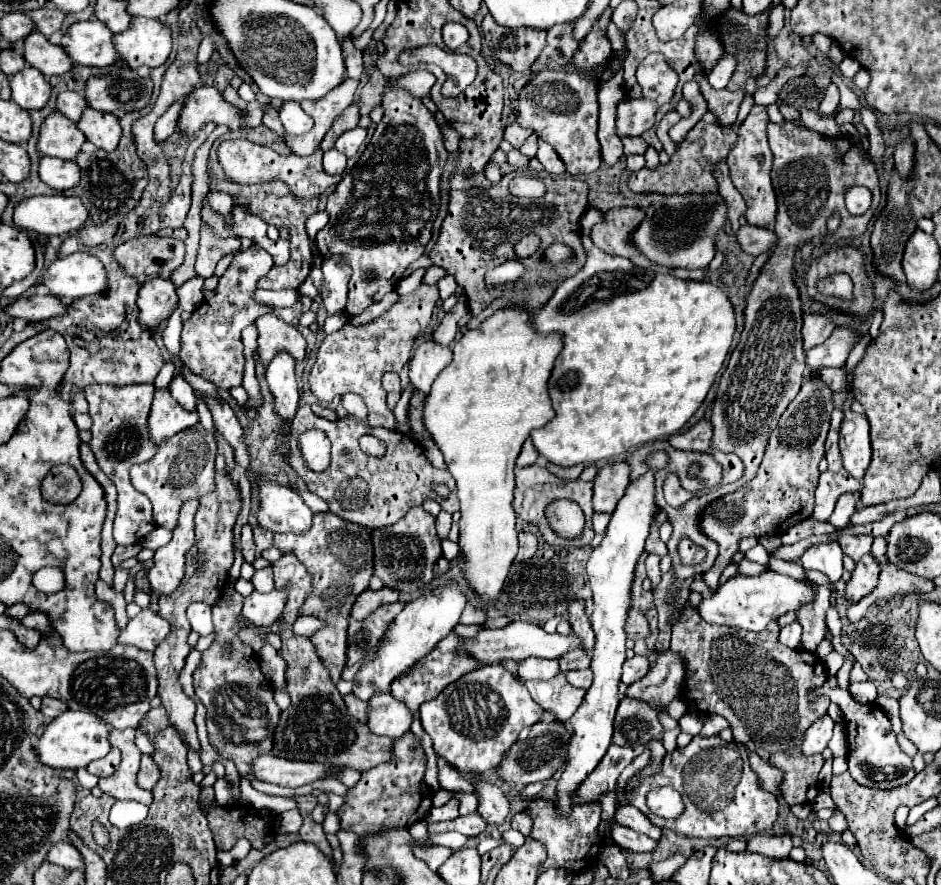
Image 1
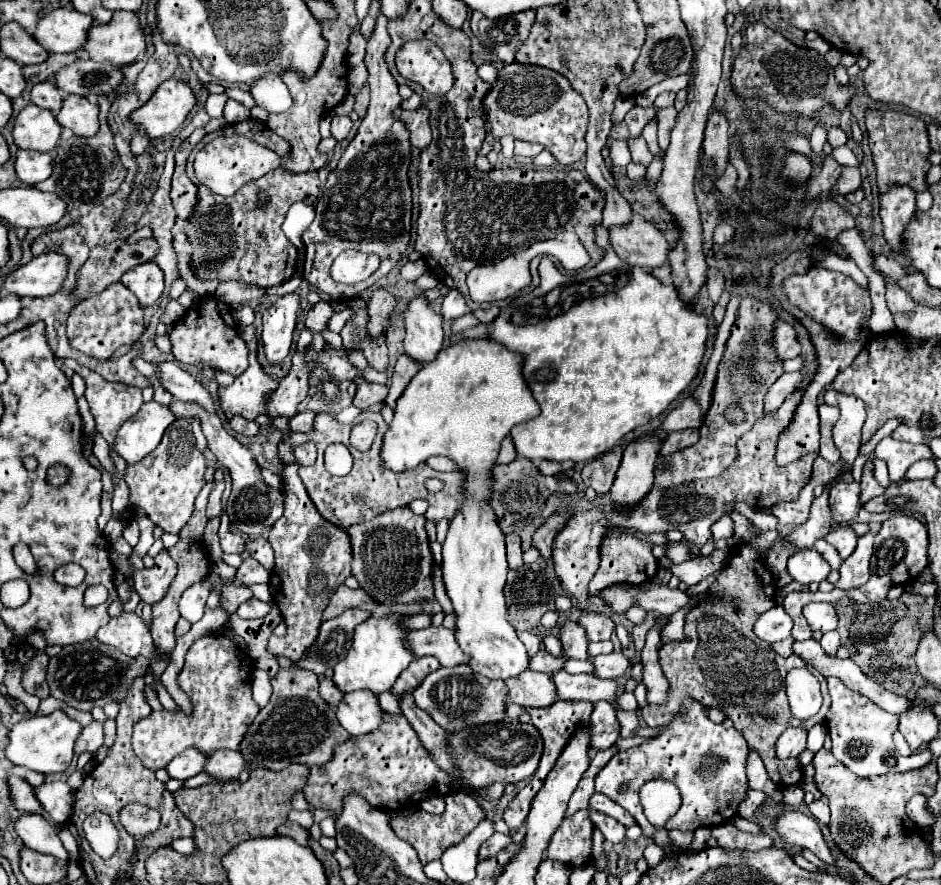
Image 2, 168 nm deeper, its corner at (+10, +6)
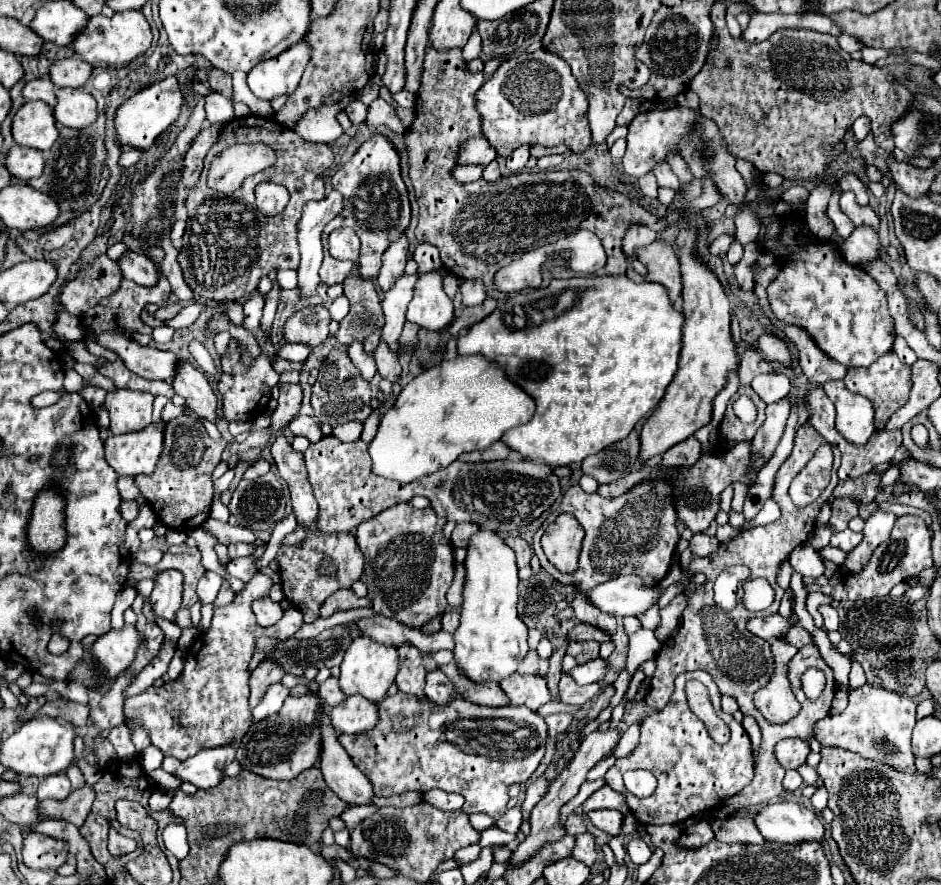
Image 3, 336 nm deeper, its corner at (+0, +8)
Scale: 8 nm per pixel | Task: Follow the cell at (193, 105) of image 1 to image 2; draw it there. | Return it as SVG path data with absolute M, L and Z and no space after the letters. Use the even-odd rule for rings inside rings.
M168 79L146 105L134 111L132 121L142 127L150 139L164 137L178 131L194 107L196 93L184 81Z

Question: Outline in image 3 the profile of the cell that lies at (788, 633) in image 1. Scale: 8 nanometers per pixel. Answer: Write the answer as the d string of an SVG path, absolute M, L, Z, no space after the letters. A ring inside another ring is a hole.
M774 613L774 615L768 615L768 617L754 617L746 623L746 629L760 637L760 639L766 639L766 641L774 641L778 639L792 623L788 623L782 615Z

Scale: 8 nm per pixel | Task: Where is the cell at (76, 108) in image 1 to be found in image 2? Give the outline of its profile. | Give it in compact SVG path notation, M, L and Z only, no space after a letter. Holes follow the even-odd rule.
M42 81L42 83L34 85L30 97L32 97L34 105L48 109L52 113L58 113L62 107L62 101L64 101L64 97L62 97L62 93L54 81Z

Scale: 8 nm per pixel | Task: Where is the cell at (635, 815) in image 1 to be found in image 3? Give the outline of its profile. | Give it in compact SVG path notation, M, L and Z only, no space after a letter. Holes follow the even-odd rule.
M604 785L598 791L594 791L582 803L582 809L584 809L584 813L590 813L594 809L618 809L620 813L628 813L630 811L628 805L626 805L626 797L622 793L618 793L618 791L614 791L610 785ZM586 805L590 805L590 807L586 807ZM596 805L620 805L620 809L618 807L596 807Z

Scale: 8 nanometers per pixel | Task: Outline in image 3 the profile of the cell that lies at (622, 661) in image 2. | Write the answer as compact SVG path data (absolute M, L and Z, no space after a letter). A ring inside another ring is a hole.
M598 657L594 661L586 661L586 663L580 663L576 665L574 669L568 671L568 675L578 683L578 685L588 685L588 683L598 683L604 679L608 671L608 663L606 659Z

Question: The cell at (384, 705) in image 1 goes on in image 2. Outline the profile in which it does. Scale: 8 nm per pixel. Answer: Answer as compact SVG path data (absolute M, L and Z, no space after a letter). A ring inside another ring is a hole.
M352 691L346 693L336 707L340 725L354 737L368 735L382 725L384 711L380 707L378 695L372 691Z

